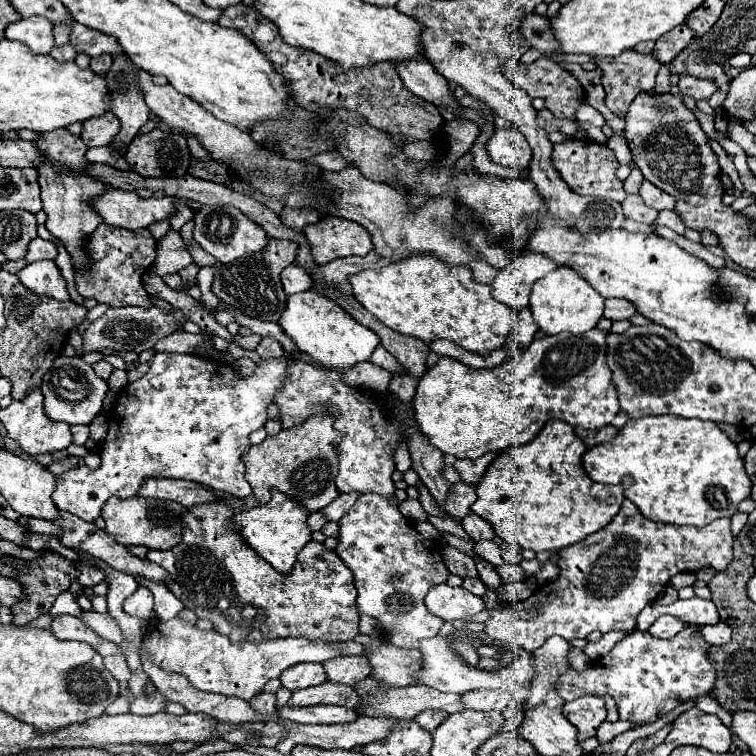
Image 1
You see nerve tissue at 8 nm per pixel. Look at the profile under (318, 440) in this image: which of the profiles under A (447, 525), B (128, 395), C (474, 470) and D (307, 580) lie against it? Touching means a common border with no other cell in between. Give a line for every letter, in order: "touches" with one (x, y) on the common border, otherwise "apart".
A: apart
B: touches (245, 469)
C: apart
D: apart

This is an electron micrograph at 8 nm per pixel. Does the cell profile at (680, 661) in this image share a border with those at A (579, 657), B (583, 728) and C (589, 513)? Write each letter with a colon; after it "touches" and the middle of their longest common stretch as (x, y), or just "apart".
A: touches (582, 671)
B: touches (581, 696)
C: apart

